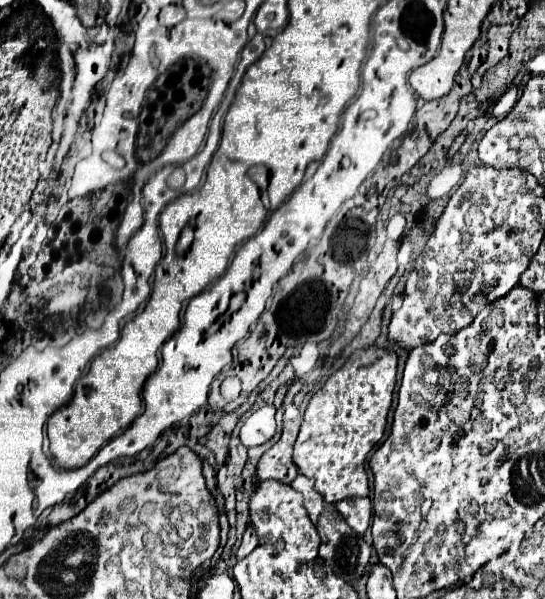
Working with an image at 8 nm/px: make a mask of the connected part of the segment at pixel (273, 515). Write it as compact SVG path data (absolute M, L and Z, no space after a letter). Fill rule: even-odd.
M282 481L260 483L256 493L250 497L250 523L260 537L260 545L268 545L268 541L262 541L268 539L268 531L282 531L282 553L286 553L290 561L314 561L318 557L320 535L302 505L302 495L290 485Z

